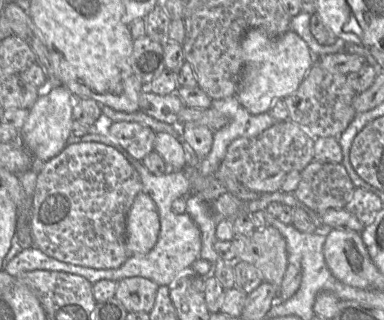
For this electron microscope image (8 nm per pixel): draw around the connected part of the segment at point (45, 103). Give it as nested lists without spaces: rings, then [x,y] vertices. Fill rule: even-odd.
[[[64,85],[54,87],[48,94],[37,98],[20,130],[23,145],[32,157],[47,161],[66,147],[67,140],[71,136],[73,103],[74,96]]]

